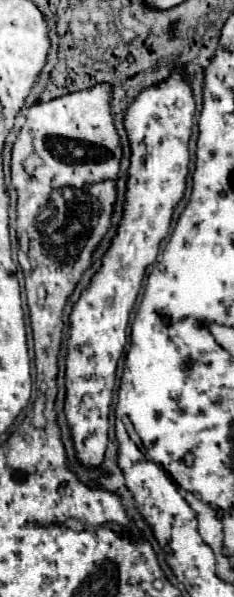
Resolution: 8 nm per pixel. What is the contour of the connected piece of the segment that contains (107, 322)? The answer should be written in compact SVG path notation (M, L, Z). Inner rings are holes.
M173 71L167 81L157 87L143 89L125 117L125 129L133 149L125 215L117 237L105 253L101 271L83 291L71 313L65 415L73 433L77 457L89 467L101 465L107 449L109 405L113 397L117 361L127 343L129 311L135 305L149 263L157 257L161 239L169 233L173 209L181 201L187 185L187 143L193 127L193 113L195 101L191 87L183 81L183 71Z

